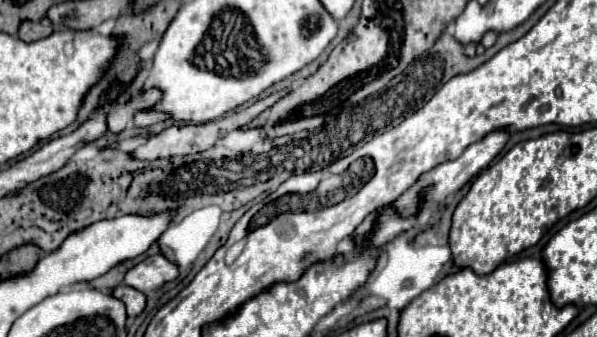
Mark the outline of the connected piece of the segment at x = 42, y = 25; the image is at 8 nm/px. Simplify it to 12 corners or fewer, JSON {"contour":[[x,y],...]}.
{"contour":[[25,20],[19,38],[25,42],[41,40],[53,32],[49,22]]}

